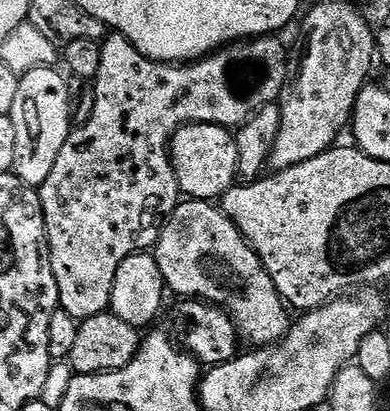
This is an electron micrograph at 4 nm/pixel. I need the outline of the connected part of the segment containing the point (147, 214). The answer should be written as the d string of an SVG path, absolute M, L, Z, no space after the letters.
M119 34L106 35L101 44L99 74L92 81L95 110L86 124L74 127L47 182L39 189L45 229L49 239L49 257L55 282L59 286L60 311L78 322L110 311L111 286L115 270L134 252L149 252L161 237L165 221L182 199L173 164L169 161L169 143L185 124L218 124L236 130L263 106L277 104L289 81L291 56L285 53L276 35L246 38L217 49L209 56L183 64L160 64L147 58Z

